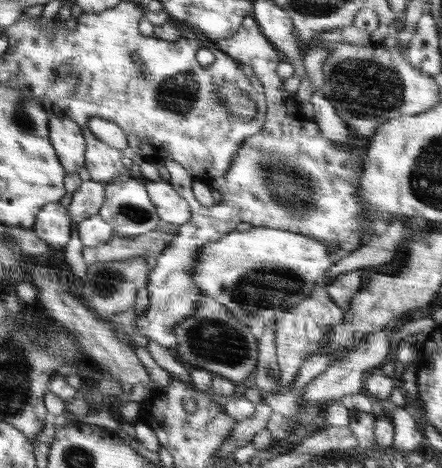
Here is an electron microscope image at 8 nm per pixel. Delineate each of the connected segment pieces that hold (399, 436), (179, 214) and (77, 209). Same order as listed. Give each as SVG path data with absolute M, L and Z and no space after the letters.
M404 406L396 407L390 420L394 424L393 448L401 452L419 450L426 439L425 435L418 430L418 424L412 418L412 413L410 414Z
M144 181L157 216L164 223L180 226L190 221L191 213L186 200L174 190L168 181Z
M88 180L82 182L80 188L71 194L72 202L67 210L76 225L80 225L86 218L98 215L105 202L105 186L104 183Z

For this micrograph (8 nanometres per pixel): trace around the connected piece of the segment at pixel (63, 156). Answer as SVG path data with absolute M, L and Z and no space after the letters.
M61 114L50 119L50 143L66 173L84 166L84 132L76 122Z

